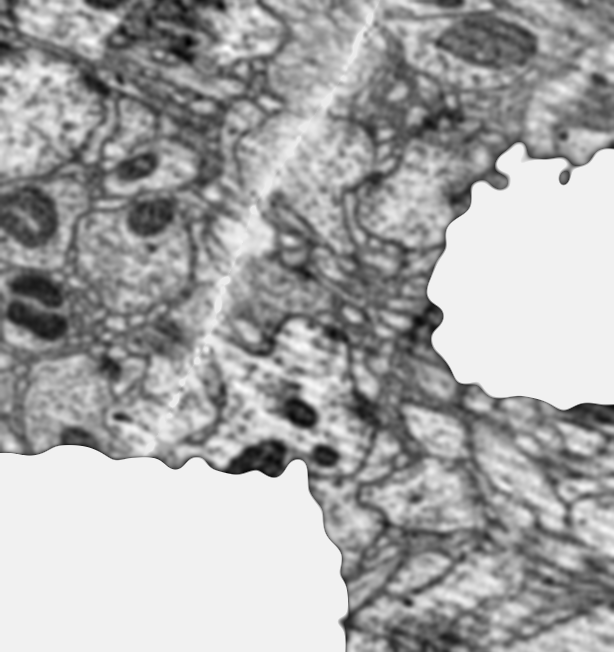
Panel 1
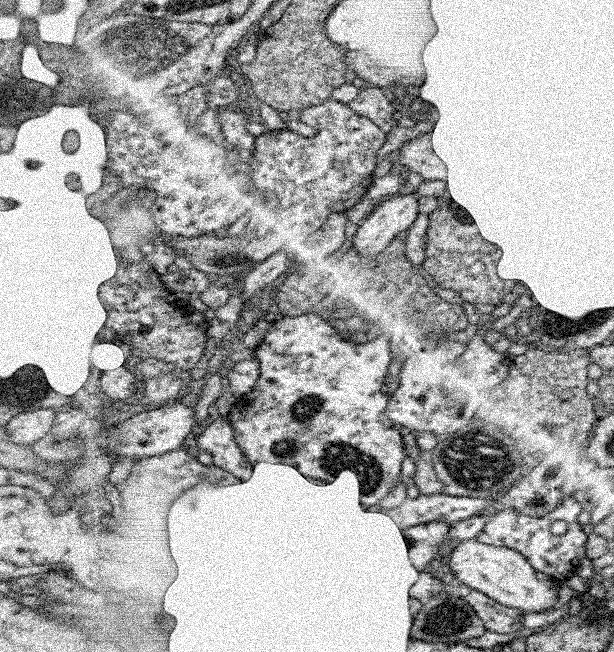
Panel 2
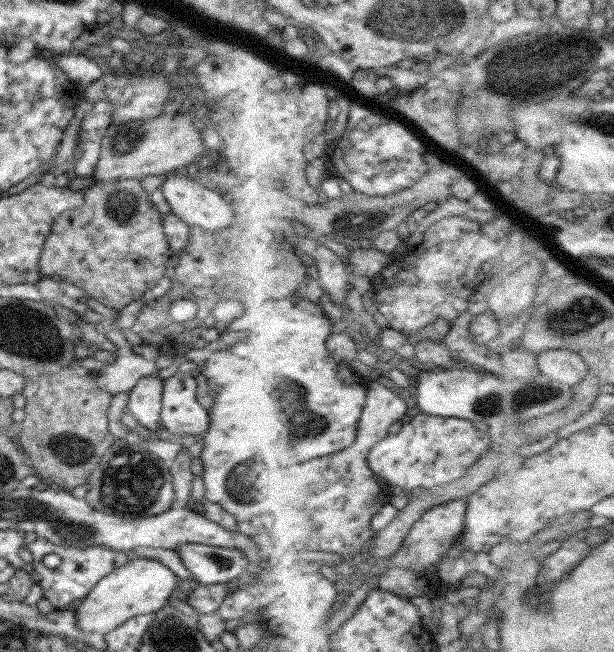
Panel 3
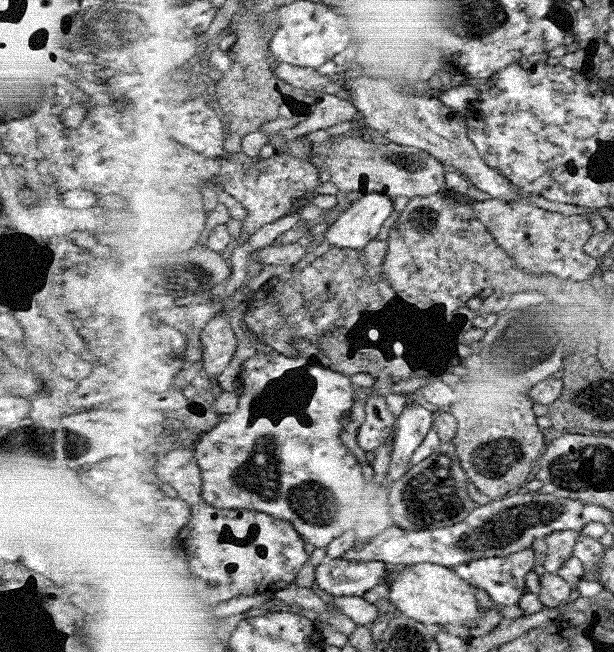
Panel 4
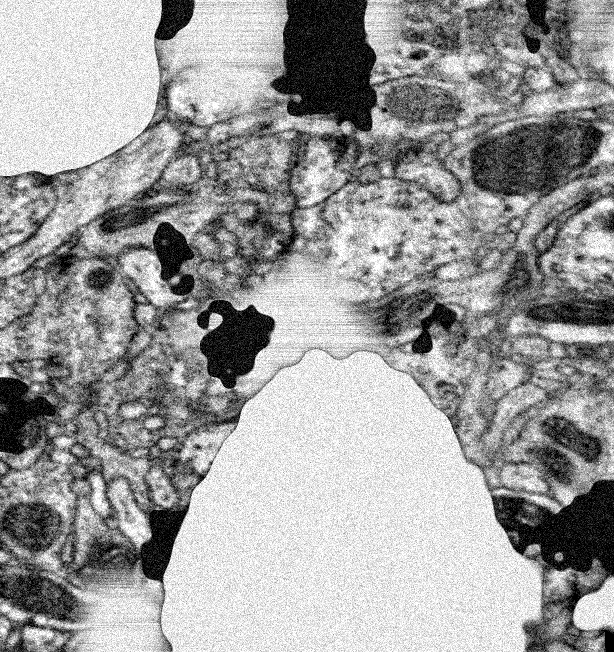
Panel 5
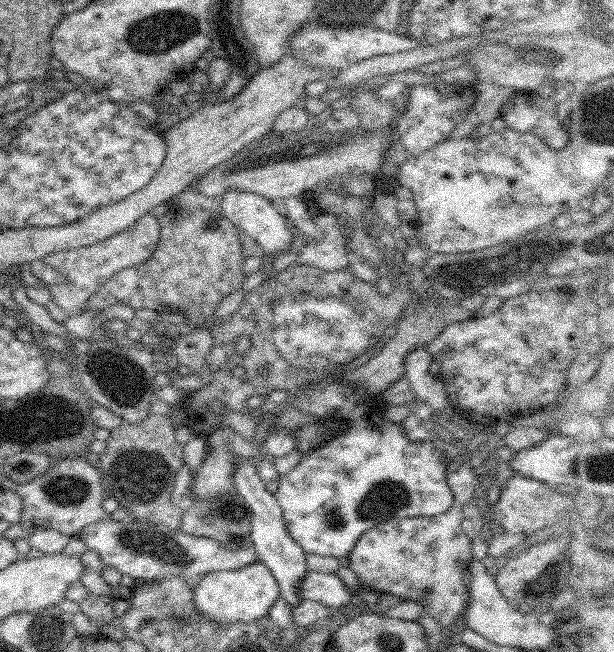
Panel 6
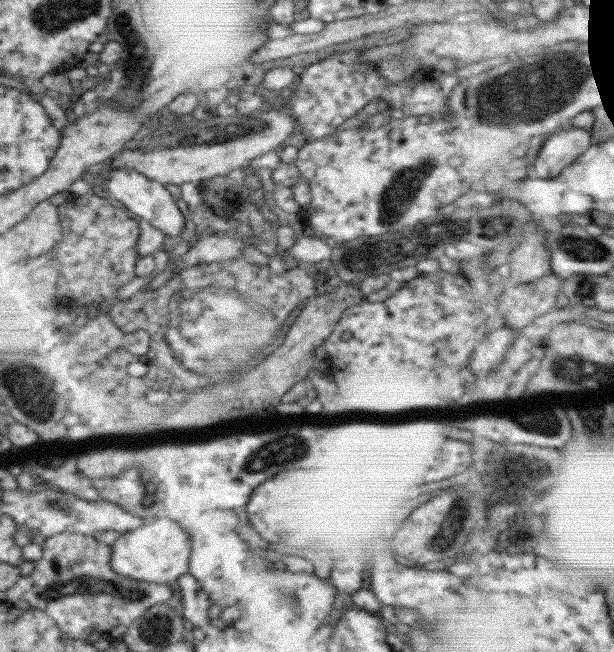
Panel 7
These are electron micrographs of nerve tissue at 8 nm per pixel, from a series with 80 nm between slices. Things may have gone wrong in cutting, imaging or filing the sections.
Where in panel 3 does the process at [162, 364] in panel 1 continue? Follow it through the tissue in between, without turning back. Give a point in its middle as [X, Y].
[145, 400]

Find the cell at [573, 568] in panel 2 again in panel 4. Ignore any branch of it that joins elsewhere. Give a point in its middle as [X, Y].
[504, 579]

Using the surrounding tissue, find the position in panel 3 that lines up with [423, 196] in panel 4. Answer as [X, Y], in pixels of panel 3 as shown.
[123, 177]

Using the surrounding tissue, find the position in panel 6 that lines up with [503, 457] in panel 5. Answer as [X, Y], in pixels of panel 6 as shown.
[611, 409]

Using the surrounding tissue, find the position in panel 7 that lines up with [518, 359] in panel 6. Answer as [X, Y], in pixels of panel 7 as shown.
[415, 349]

